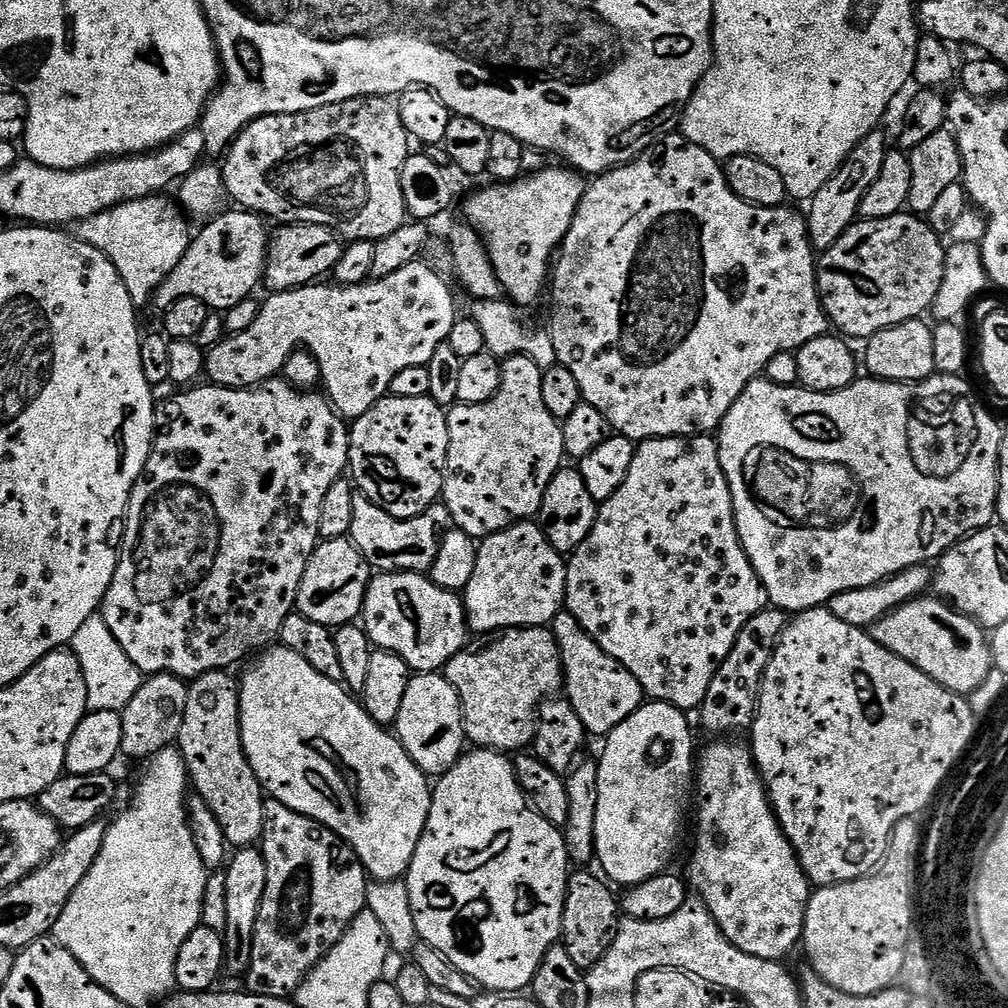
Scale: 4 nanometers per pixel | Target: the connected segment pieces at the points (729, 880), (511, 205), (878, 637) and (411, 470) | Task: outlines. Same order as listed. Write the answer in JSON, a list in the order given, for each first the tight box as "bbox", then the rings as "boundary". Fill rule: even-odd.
[{"bbox":[686,738,810,961],"boundary":[[[716,738],[713,744],[699,749],[694,777],[694,800],[700,803],[696,812],[696,845],[688,864],[686,880],[695,895],[714,914],[714,920],[726,938],[742,954],[763,960],[787,961],[787,956],[804,939],[806,906],[810,895],[808,875],[798,862],[794,846],[786,838],[782,826],[768,800],[764,780],[756,768],[751,747],[735,744],[732,738]]]},{"bbox":[464,166,585,306],"boundary":[[[549,166],[541,172],[525,174],[518,180],[493,183],[493,188],[484,188],[481,192],[474,193],[464,204],[464,212],[468,215],[467,223],[482,237],[500,287],[507,299],[516,306],[534,303],[539,298],[540,291],[543,288],[545,291],[550,265],[560,245],[564,243],[564,236],[570,230],[574,214],[584,197],[585,177],[571,167],[556,167]]]},{"bbox":[870,598,993,698],"boundary":[[[917,598],[898,606],[892,612],[887,612],[877,624],[872,625],[870,635],[874,642],[878,642],[878,646],[890,650],[890,654],[898,654],[898,658],[910,662],[910,666],[922,670],[922,674],[934,678],[934,682],[938,682],[946,690],[968,698],[986,682],[987,675],[993,670],[992,645],[989,637],[975,620],[957,612],[952,605],[945,604],[939,598],[928,599]]]},{"bbox":[348,395,448,520],"boundary":[[[387,395],[351,425],[348,434],[348,468],[355,487],[394,518],[409,520],[441,499],[444,473],[448,471],[448,418],[431,396],[398,398]]]}]

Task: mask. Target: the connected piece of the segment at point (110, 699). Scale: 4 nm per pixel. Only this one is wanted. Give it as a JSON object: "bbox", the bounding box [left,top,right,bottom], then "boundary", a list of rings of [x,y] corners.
{"bbox":[70,615,142,712],"boundary":[[[103,615],[86,618],[85,624],[78,629],[78,634],[74,634],[70,651],[78,658],[78,666],[82,666],[82,678],[86,678],[89,709],[94,712],[123,712],[130,698],[138,694],[142,673],[138,666],[134,666],[134,662],[130,662],[130,658],[126,658],[126,650],[122,650],[122,646],[118,646],[118,638],[110,634],[110,626],[106,626]]]}

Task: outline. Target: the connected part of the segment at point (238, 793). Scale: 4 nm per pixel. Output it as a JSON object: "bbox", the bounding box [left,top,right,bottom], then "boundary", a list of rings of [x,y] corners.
{"bbox":[178,670,266,848],"boundary":[[[228,670],[207,672],[188,684],[186,718],[182,718],[178,749],[188,768],[188,779],[195,795],[202,797],[206,806],[210,806],[218,826],[222,826],[222,834],[226,834],[229,845],[247,848],[263,837],[266,793],[250,766],[247,754],[244,753],[240,733],[240,685],[237,677],[232,677],[232,674]]]}

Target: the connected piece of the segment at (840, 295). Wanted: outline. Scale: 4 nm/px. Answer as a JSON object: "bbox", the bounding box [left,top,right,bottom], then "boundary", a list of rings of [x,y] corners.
{"bbox":[816,214,946,338],"boundary":[[[901,214],[881,220],[857,219],[844,231],[842,238],[834,242],[834,246],[823,249],[816,266],[816,288],[831,327],[848,338],[867,338],[883,328],[921,319],[931,309],[942,284],[946,244],[940,240],[943,239],[936,231],[916,214]]]}

